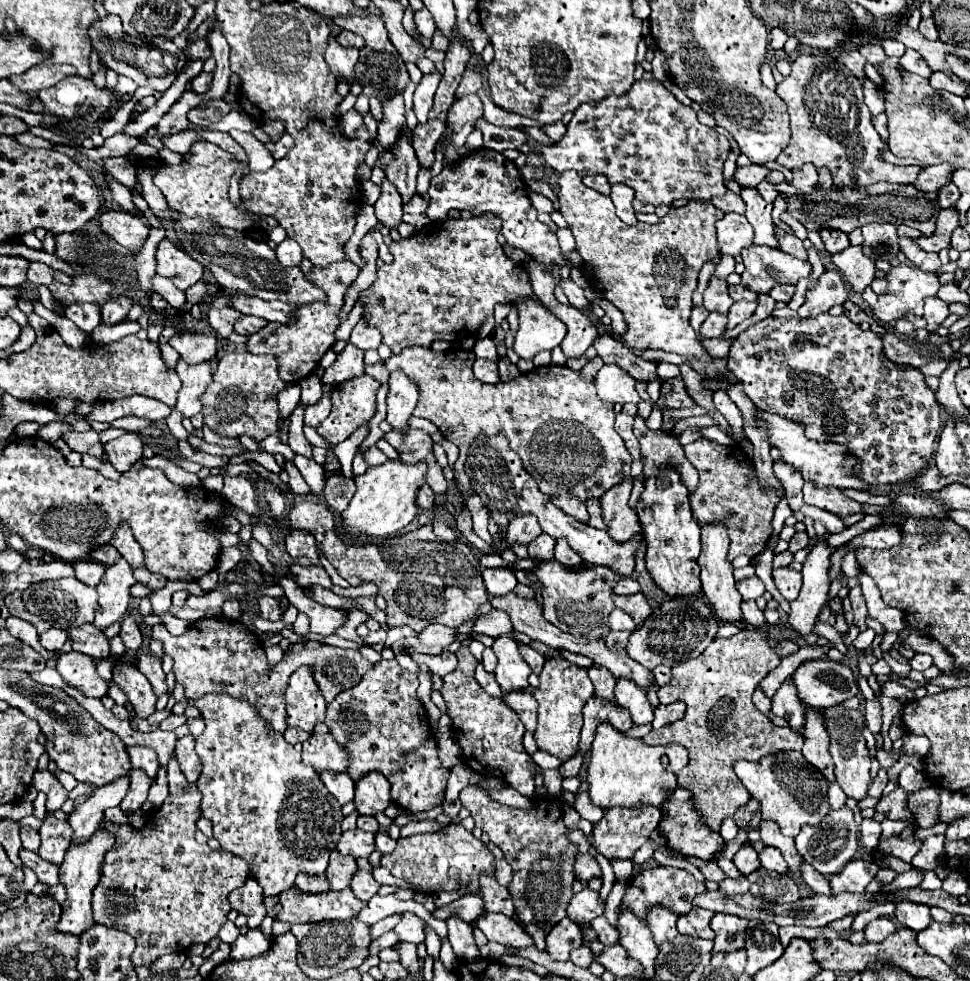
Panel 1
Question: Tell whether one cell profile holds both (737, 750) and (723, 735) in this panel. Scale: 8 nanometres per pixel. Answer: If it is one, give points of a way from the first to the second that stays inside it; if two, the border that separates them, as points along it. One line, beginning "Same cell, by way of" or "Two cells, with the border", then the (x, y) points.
Same cell, by way of (733, 740)

